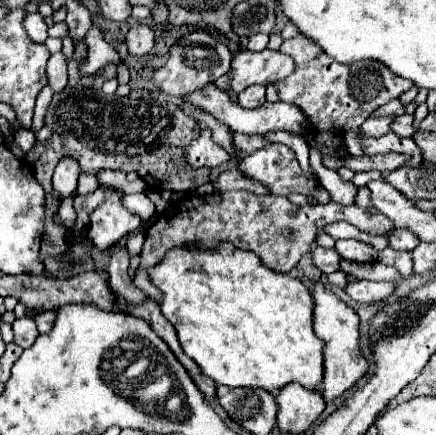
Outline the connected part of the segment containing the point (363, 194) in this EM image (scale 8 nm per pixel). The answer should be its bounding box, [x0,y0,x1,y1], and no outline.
[356,187,376,211]

